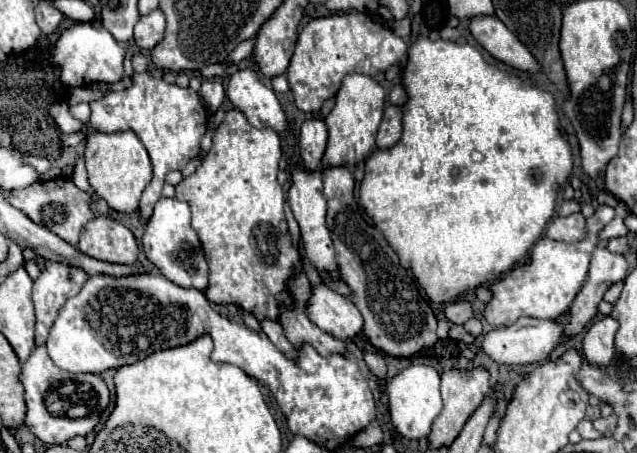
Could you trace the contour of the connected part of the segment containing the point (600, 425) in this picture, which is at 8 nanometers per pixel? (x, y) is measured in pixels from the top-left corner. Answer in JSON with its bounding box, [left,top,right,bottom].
[593,414,617,436]

